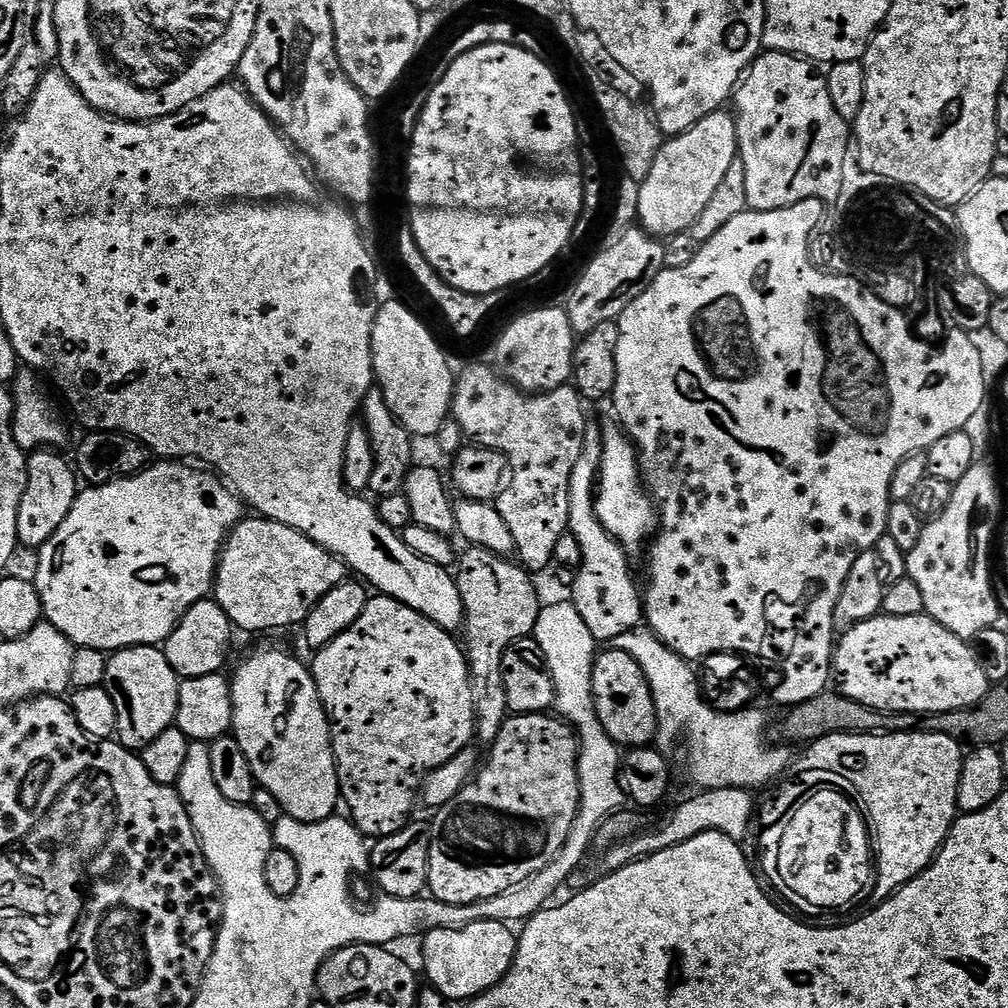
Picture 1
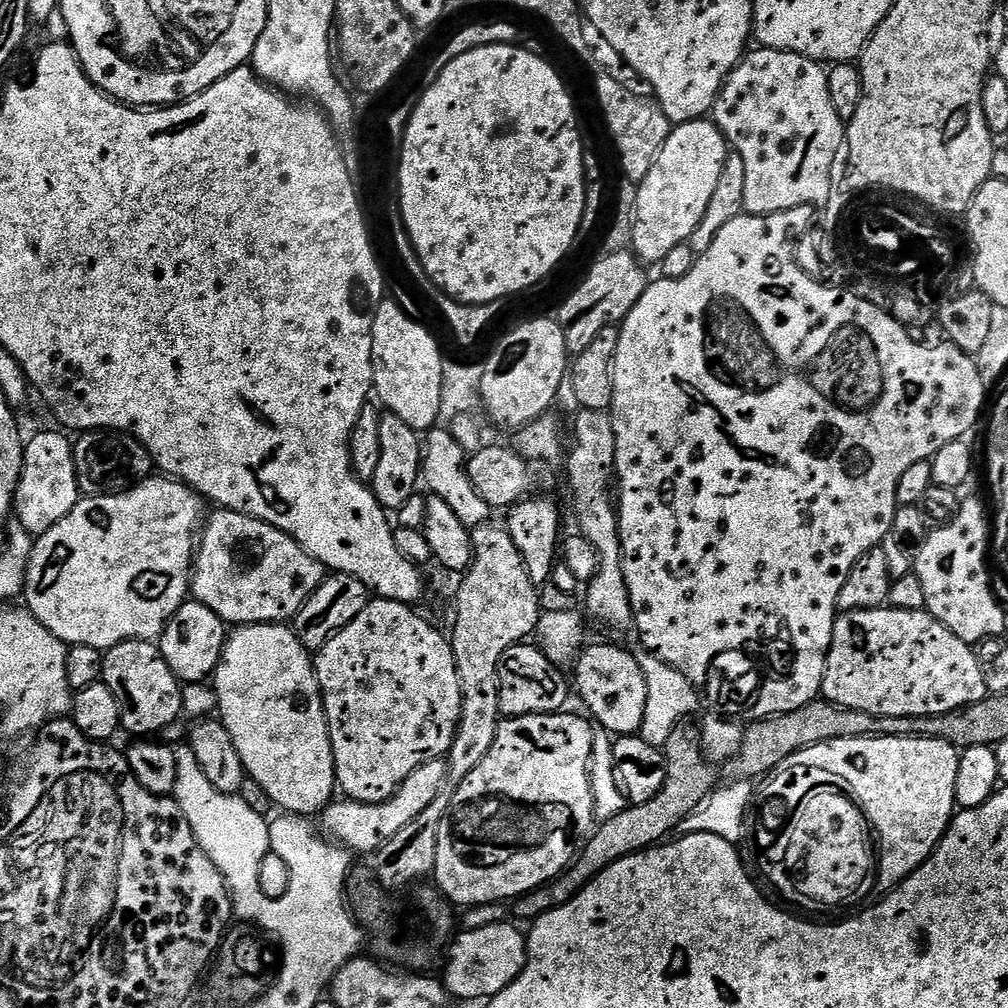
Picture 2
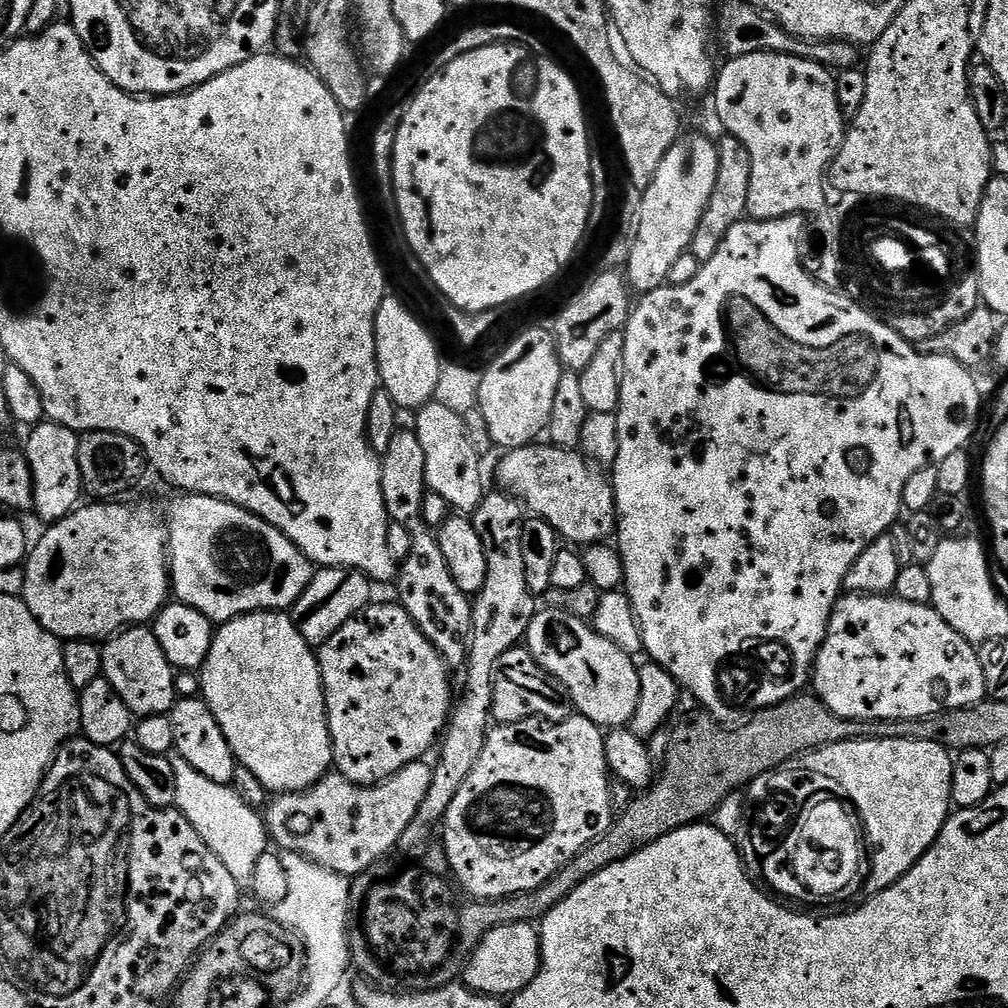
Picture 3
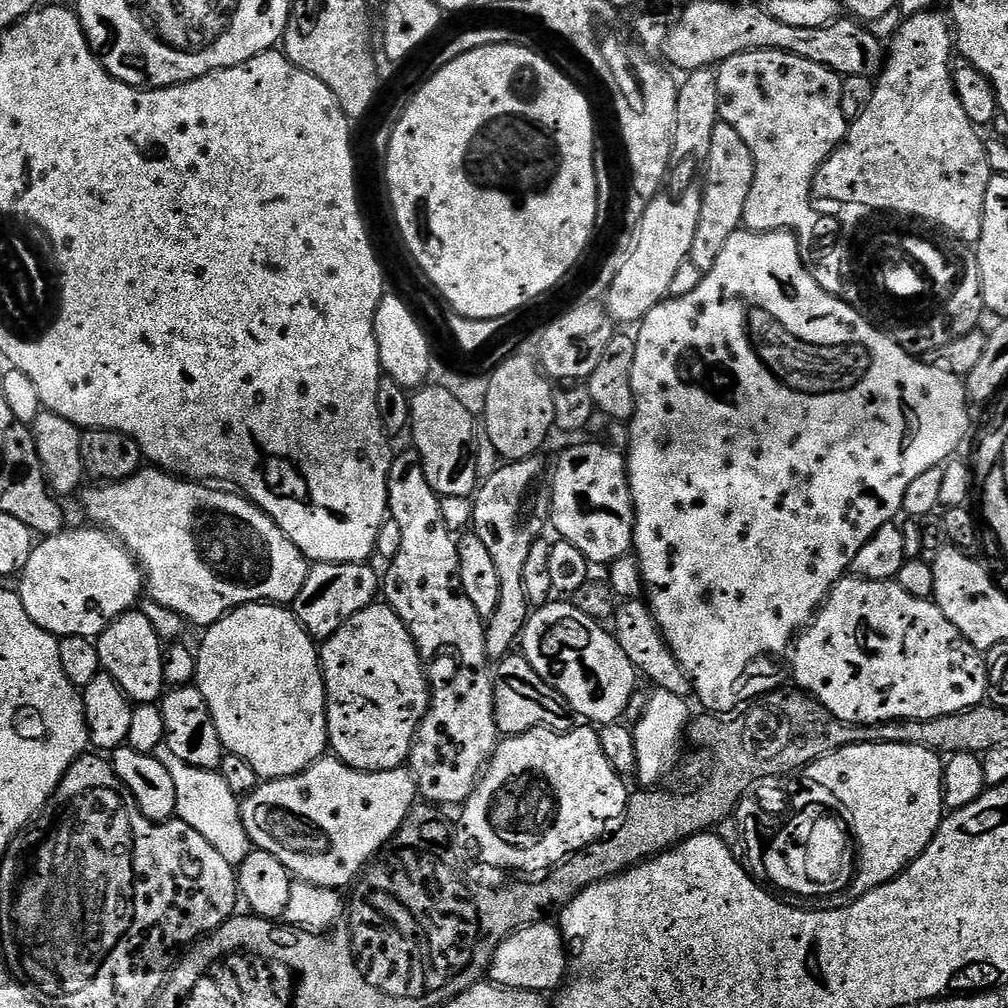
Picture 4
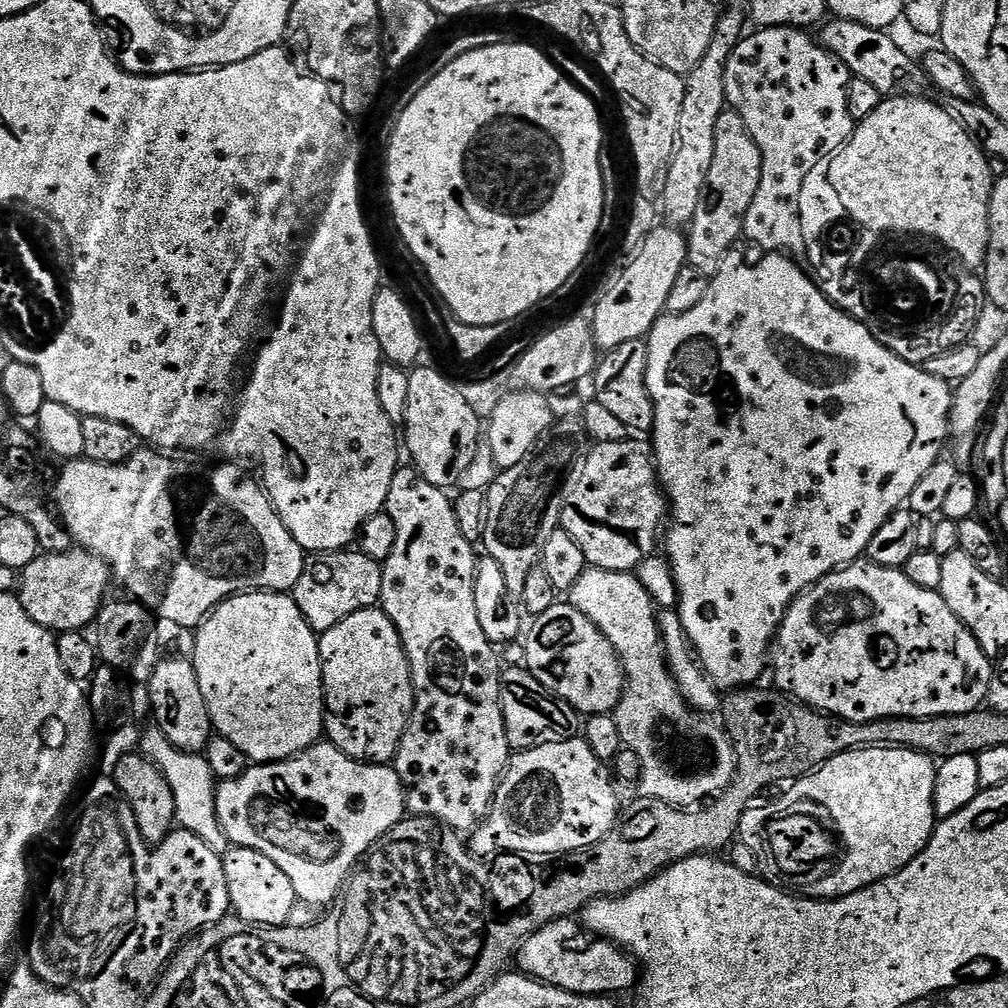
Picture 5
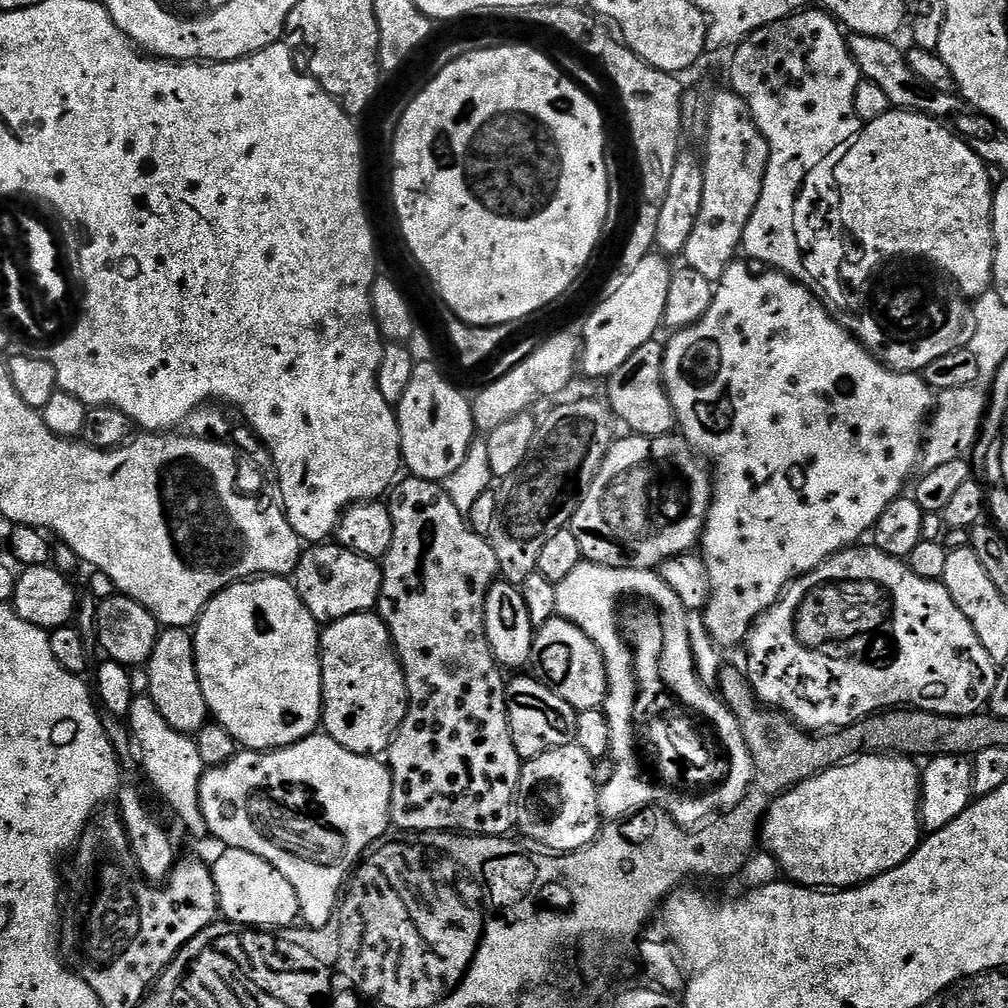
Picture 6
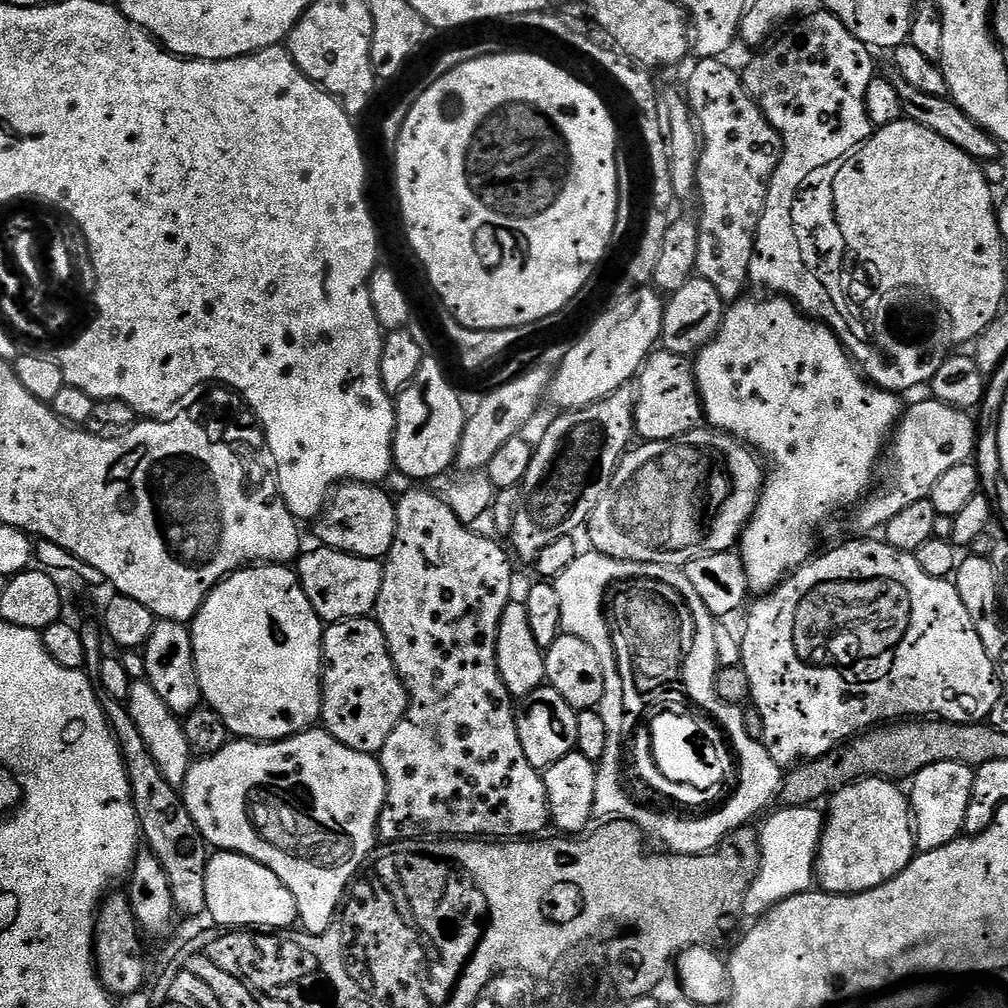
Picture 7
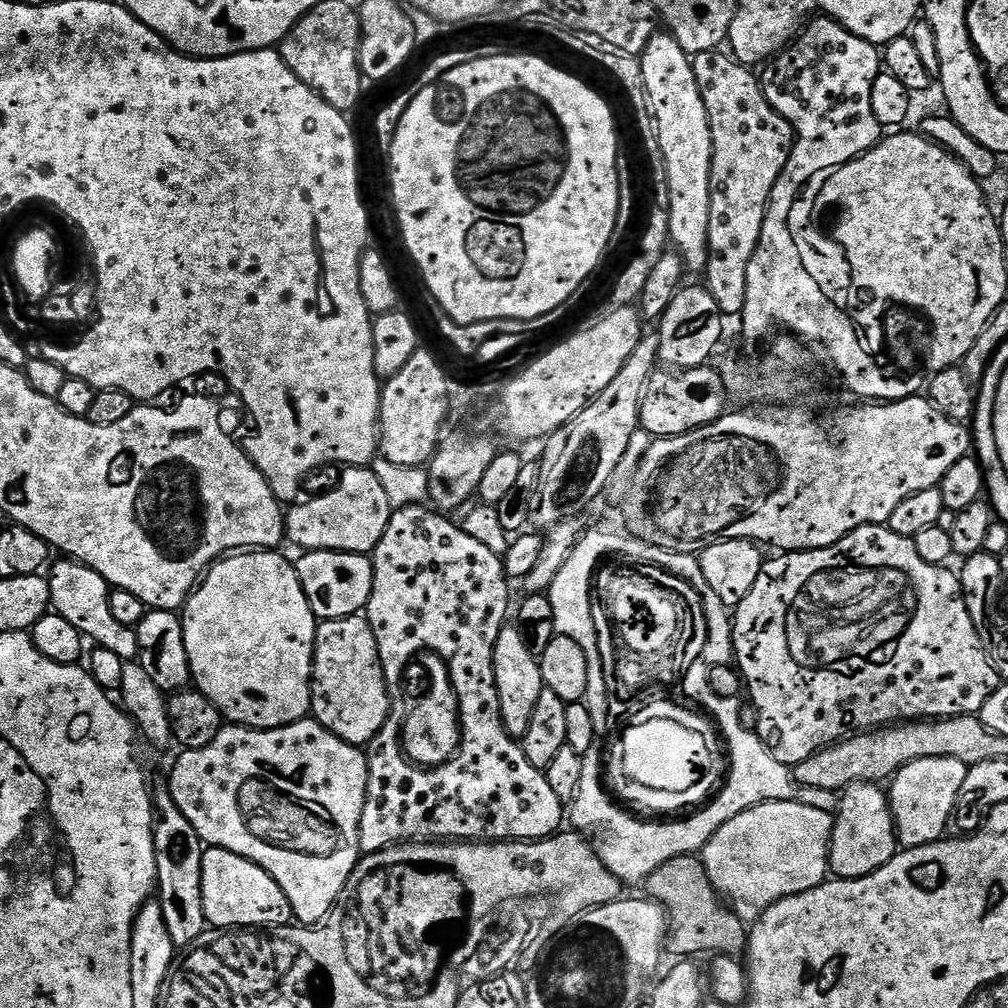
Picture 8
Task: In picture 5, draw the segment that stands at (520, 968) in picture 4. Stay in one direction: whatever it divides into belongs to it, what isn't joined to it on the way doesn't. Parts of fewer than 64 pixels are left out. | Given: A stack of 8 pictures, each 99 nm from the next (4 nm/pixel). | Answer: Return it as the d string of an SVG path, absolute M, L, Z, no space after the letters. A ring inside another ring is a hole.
M564 917L562 919L553 920L546 926L539 928L532 936L528 936L521 949L516 955L517 969L530 977L535 978L548 985L564 989L576 995L586 996L602 996L615 995L616 992L622 992L632 989L637 985L640 978L640 968L637 961L628 954L619 945L613 944L606 938L598 938L594 940L588 949L576 948L576 940L584 934L583 925L575 917Z

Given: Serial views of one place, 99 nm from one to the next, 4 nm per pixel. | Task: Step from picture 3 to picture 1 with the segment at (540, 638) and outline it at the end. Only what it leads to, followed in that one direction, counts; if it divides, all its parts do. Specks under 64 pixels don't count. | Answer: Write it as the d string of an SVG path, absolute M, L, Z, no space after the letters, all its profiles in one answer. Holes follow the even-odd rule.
M605 650L597 655L592 693L598 718L617 745L648 746L653 743L652 735L658 732L654 698L638 662L634 662L630 654Z

